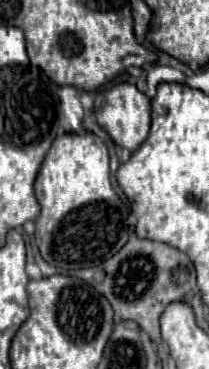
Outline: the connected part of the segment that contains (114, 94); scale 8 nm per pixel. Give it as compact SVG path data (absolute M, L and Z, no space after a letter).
M132 83L114 85L112 89L102 93L102 99L104 99L104 103L96 114L98 125L114 139L116 145L136 151L146 141L148 131L150 131L150 123L152 123L150 99L144 93L140 93L136 89L136 85L132 85Z

